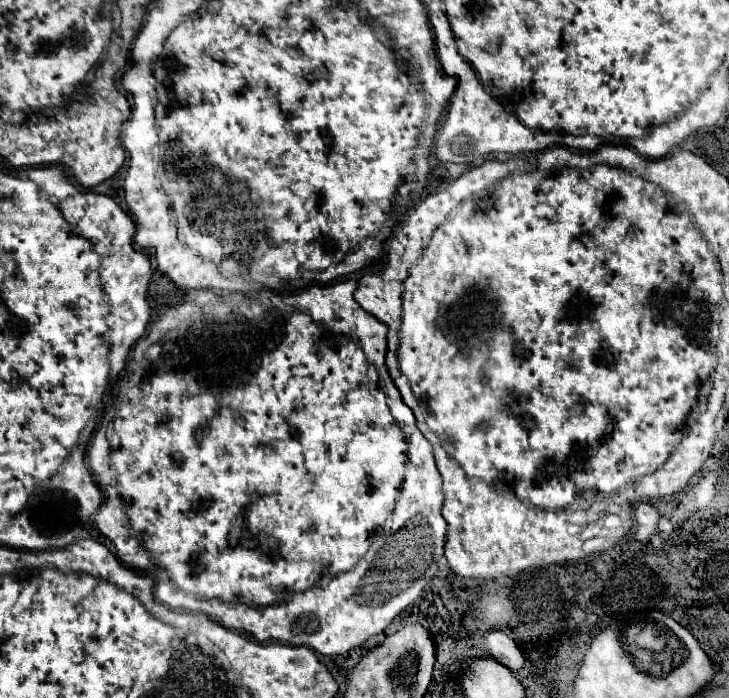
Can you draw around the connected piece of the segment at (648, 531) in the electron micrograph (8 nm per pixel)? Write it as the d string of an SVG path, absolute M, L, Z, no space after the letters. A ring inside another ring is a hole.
M642 501L642 503L634 505L634 521L636 521L636 527L634 527L636 539L642 543L648 543L650 537L658 533L660 513L656 511L654 505Z

